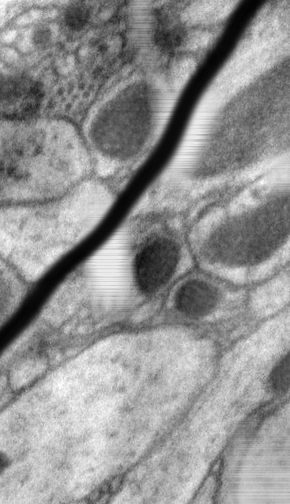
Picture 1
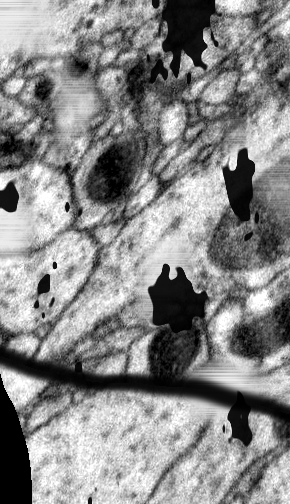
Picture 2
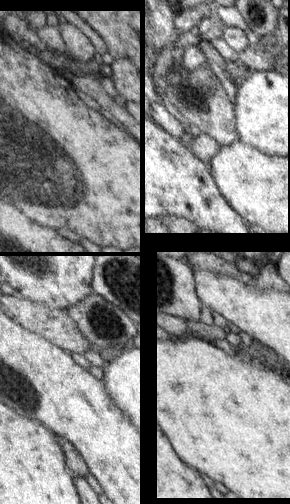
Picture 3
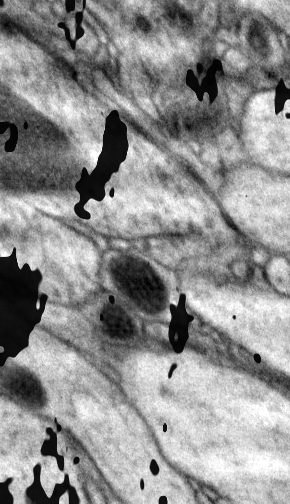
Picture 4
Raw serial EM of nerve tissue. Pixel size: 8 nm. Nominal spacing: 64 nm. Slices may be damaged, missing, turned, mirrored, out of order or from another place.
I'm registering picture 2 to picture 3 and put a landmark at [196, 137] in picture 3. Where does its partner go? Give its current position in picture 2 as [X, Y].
[108, 222]

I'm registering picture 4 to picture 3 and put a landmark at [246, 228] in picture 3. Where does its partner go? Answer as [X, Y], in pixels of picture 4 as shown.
[248, 248]

